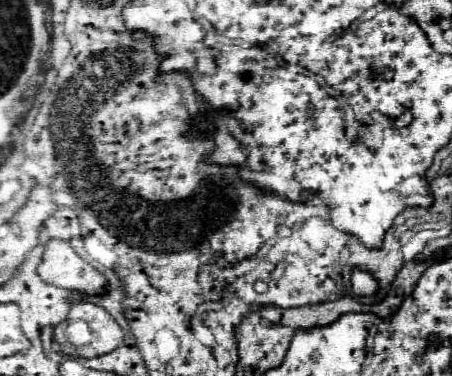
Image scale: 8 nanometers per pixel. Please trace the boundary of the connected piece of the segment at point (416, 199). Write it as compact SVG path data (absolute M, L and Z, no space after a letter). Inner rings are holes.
M413 194L409 196L409 203L405 203L405 207L420 206L428 208L433 204L433 197L431 195Z

